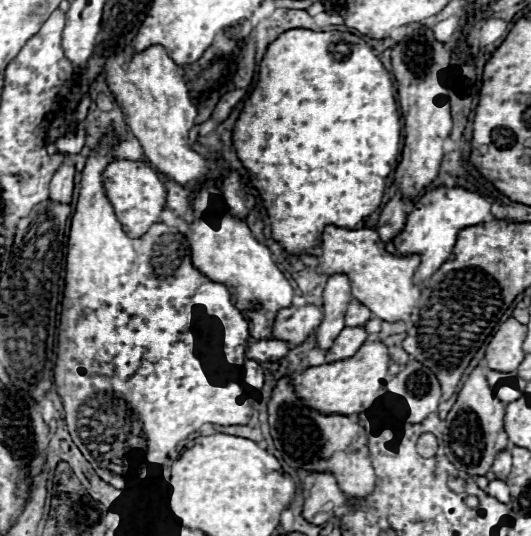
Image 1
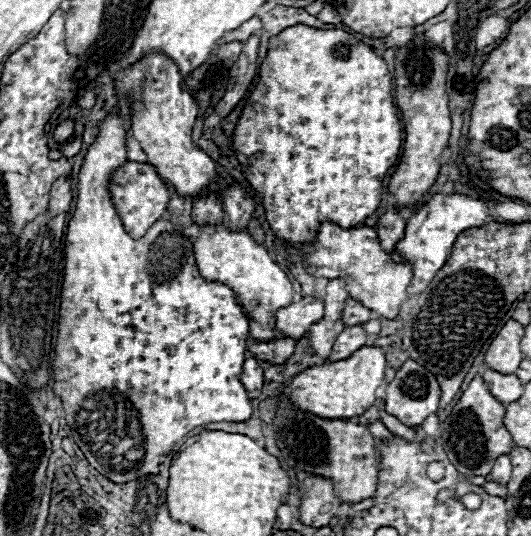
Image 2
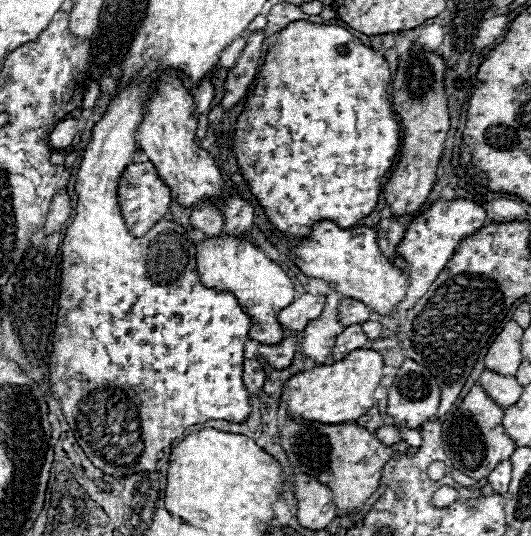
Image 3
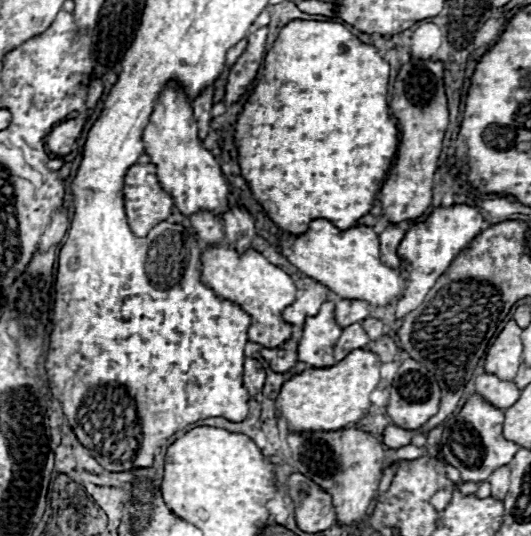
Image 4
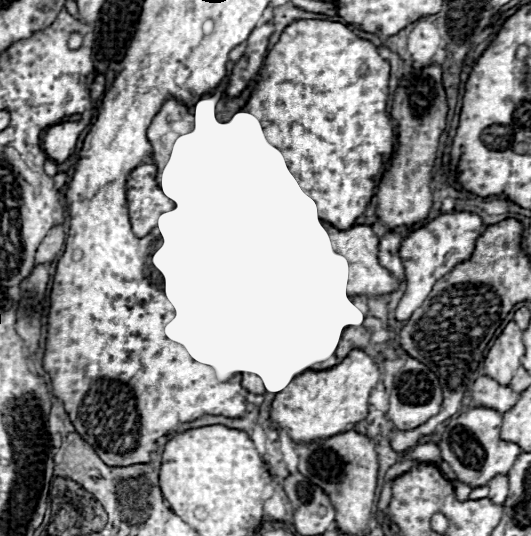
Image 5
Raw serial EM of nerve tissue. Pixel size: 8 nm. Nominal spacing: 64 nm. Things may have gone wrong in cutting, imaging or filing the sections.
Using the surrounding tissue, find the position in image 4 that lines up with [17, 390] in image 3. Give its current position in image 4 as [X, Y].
[17, 390]

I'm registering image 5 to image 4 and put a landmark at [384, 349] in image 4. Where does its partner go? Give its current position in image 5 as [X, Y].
[384, 349]

